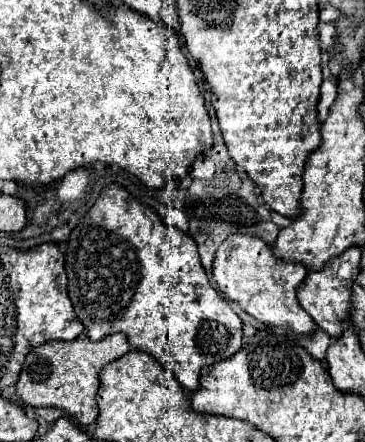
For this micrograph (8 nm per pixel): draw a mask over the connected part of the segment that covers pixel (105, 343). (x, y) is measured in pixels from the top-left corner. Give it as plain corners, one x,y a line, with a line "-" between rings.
110,334
102,342
90,342
88,338
76,338
70,342
48,342
36,346
26,356
20,380
16,384
16,396
22,404
32,408
58,408
70,414
72,420
82,426
90,426
98,418
96,390
100,386
98,374
104,366
124,356
130,350
128,338
124,334

